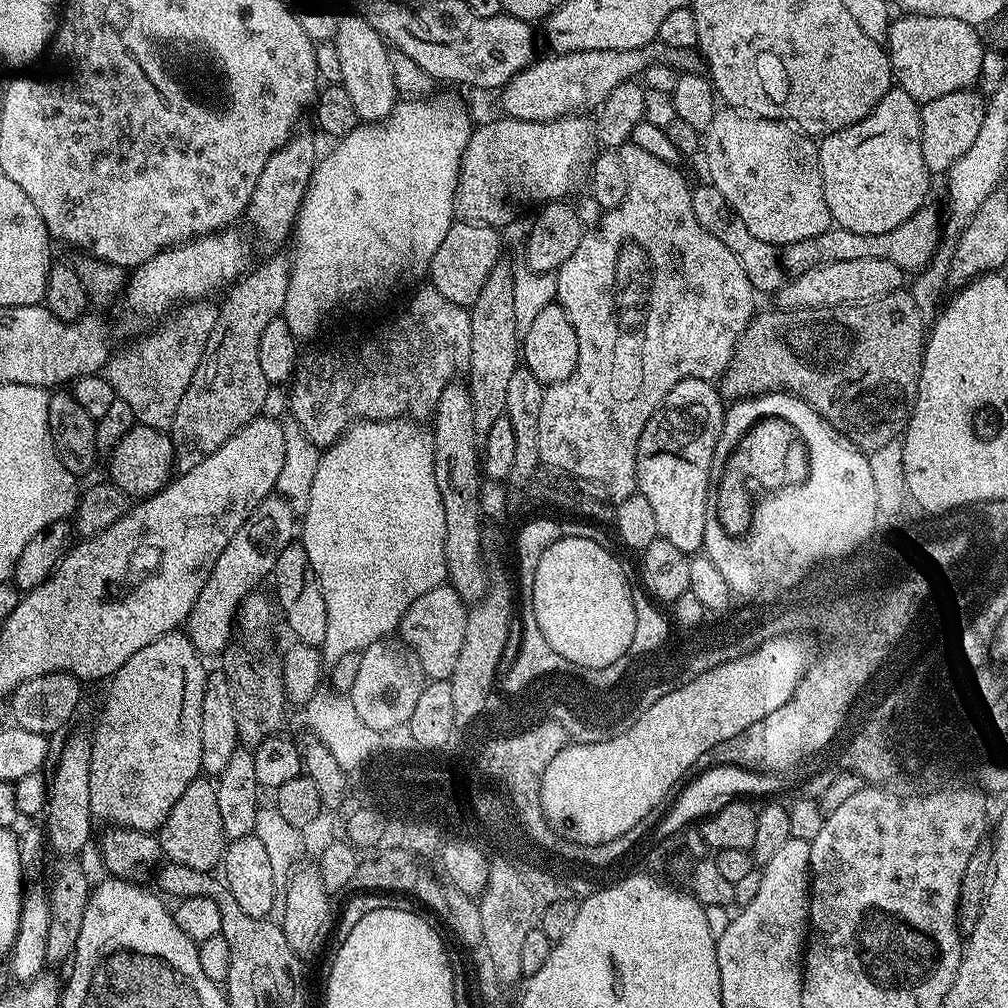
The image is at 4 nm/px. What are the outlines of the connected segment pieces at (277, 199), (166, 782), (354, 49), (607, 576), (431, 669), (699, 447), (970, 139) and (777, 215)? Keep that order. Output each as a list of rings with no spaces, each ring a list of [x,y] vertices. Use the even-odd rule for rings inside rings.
[[[297,131],[270,158],[270,162],[262,166],[262,174],[258,174],[258,186],[254,186],[254,194],[248,203],[246,220],[252,223],[251,235],[254,237],[255,247],[257,244],[264,254],[279,253],[283,249],[280,247],[289,243],[300,203],[304,201],[304,192],[308,189],[317,163],[315,138],[308,132]]]
[[[173,630],[154,638],[150,646],[142,646],[138,654],[134,654],[107,681],[108,697],[104,700],[104,709],[100,712],[100,721],[96,724],[96,733],[91,733],[92,761],[90,762],[90,810],[97,821],[105,820],[108,826],[117,828],[138,828],[141,832],[155,833],[164,825],[164,819],[170,814],[174,802],[186,794],[186,786],[201,775],[202,769],[202,694],[206,679],[205,661],[200,652],[190,642],[187,634]]]
[[[358,14],[341,15],[336,22],[335,46],[342,65],[342,78],[346,94],[354,101],[361,121],[375,122],[384,120],[396,109],[398,93],[394,82],[394,70],[390,70],[390,48],[380,37],[378,30],[370,26]]]
[[[561,535],[560,539],[544,551],[541,560],[538,561],[538,570],[534,570],[532,606],[534,615],[538,620],[538,626],[546,637],[546,642],[550,642],[550,646],[554,646],[554,651],[557,654],[562,654],[563,657],[570,662],[574,662],[577,666],[590,666],[591,664],[601,664],[614,659],[614,654],[619,654],[622,651],[622,646],[628,644],[628,639],[630,639],[630,606],[628,605],[628,588],[622,586],[622,576],[625,573],[625,566],[620,565],[619,558],[610,549],[603,548],[598,541],[591,540],[588,536]]]
[[[441,586],[422,594],[422,598],[418,598],[418,602],[406,610],[398,636],[418,654],[428,680],[451,680],[458,654],[462,654],[462,638],[466,638],[467,621],[466,602],[450,586]]]
[[[690,378],[689,380],[678,382],[678,386],[674,386],[674,390],[670,390],[670,394],[666,394],[664,405],[653,414],[650,418],[650,422],[646,422],[646,430],[642,430],[640,441],[638,442],[638,454],[636,455],[636,487],[639,495],[644,496],[646,502],[650,502],[650,506],[654,510],[654,518],[658,521],[658,537],[666,542],[671,542],[672,545],[678,546],[678,550],[689,554],[699,553],[704,547],[706,506],[710,502],[710,466],[714,458],[714,446],[718,446],[718,434],[722,430],[725,407],[725,401],[722,399],[719,391],[717,391],[709,381]]]
[[[963,88],[954,94],[942,94],[942,98],[934,98],[920,105],[922,158],[929,173],[947,173],[954,162],[958,162],[958,158],[962,158],[962,154],[974,146],[974,138],[978,138],[978,129],[982,126],[985,107],[985,97],[980,97],[972,88]]]
[[[724,106],[702,133],[702,160],[708,163],[711,187],[722,190],[722,198],[746,222],[746,230],[754,238],[789,244],[815,238],[833,227],[822,190],[820,149],[817,141],[799,128]]]

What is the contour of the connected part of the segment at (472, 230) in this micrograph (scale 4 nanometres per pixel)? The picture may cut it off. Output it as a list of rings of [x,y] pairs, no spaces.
[[[454,222],[450,230],[446,230],[446,238],[442,238],[442,246],[438,246],[438,254],[434,254],[432,265],[428,268],[431,287],[442,294],[442,298],[450,298],[450,302],[471,306],[482,294],[482,286],[486,286],[486,278],[490,278],[490,270],[501,263],[500,236],[491,224],[475,222]]]

